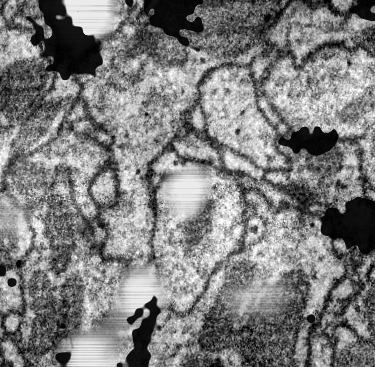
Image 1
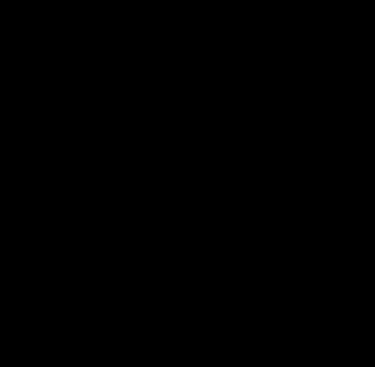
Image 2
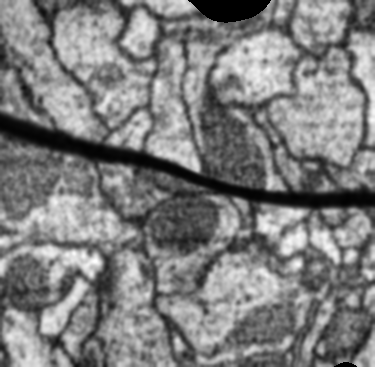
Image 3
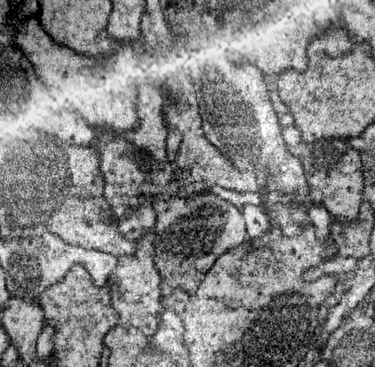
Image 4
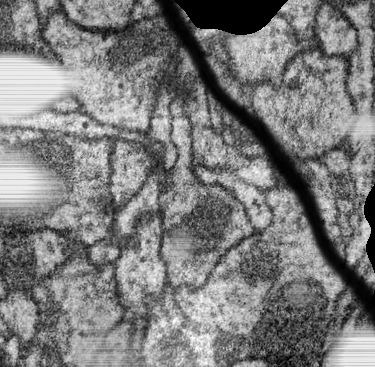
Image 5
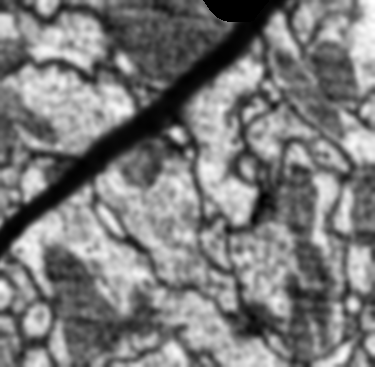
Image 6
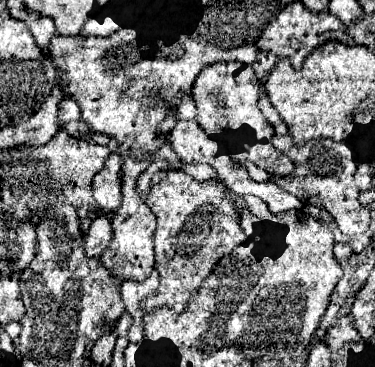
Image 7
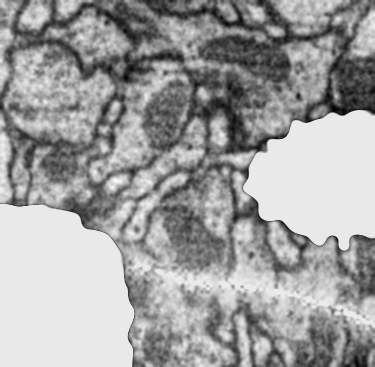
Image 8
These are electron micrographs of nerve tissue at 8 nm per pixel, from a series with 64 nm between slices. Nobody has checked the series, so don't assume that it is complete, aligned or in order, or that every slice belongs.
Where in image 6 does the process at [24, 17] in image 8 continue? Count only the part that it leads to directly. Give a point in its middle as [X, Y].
[49, 1]

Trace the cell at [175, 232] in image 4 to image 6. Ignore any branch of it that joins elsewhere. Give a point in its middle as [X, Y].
[151, 190]

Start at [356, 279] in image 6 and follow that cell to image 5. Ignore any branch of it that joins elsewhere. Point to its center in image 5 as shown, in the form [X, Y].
[19, 310]

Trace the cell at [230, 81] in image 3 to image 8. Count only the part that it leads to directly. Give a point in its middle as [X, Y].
[93, 36]

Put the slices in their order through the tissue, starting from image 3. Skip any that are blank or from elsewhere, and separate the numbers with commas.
3, 4, 5, 8, 7, 1, 6

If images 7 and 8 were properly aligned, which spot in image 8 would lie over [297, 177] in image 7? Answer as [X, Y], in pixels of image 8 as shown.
[86, 179]

